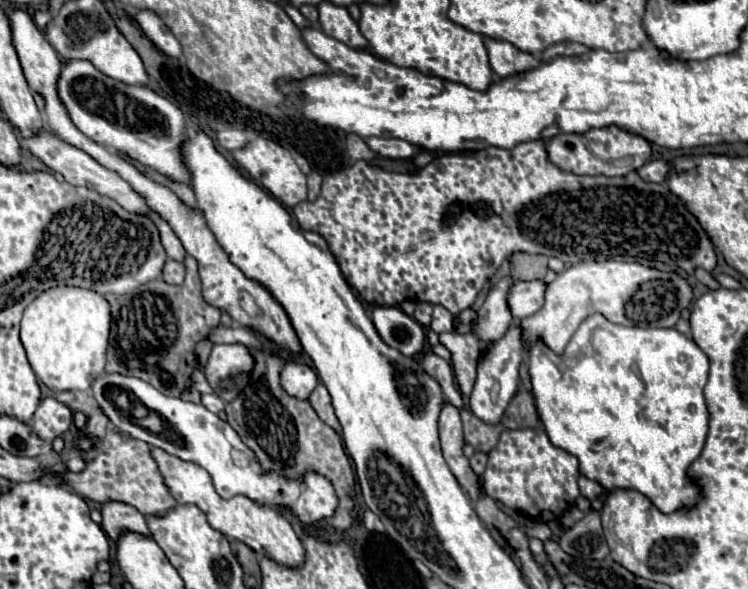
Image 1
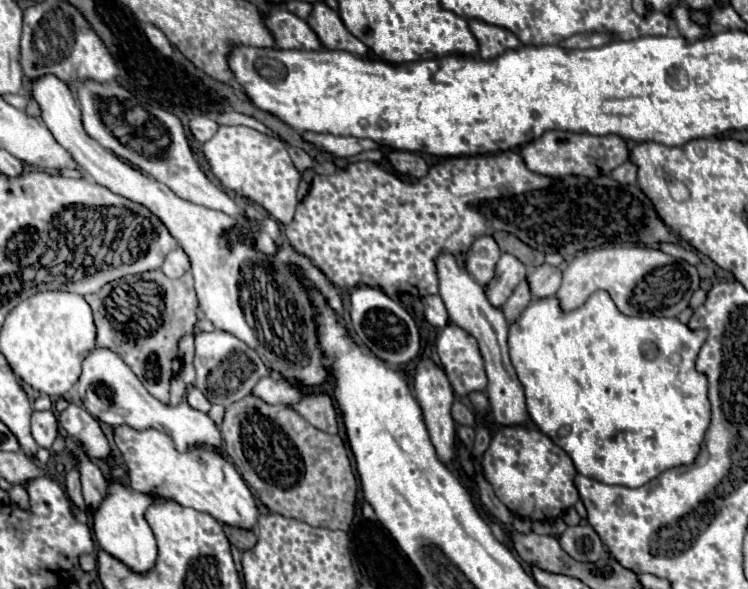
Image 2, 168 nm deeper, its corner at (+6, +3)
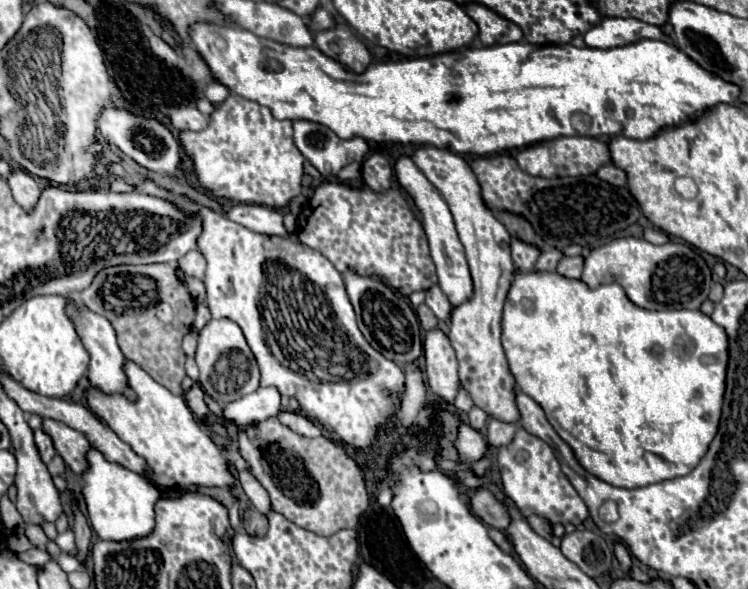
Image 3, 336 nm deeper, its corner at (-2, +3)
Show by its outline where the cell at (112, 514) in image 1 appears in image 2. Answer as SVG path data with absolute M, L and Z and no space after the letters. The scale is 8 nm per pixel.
M66 438L66 448L78 458L78 468L80 468L80 478L82 478L82 494L84 494L84 502L86 508L90 508L92 512L98 510L98 506L102 504L102 500L108 496L108 478L102 474L102 470L92 464L84 452L80 450L80 446Z

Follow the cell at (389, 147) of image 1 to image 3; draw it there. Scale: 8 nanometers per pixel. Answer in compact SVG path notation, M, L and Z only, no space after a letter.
M294 120L294 144L300 154L322 174L324 180L336 176L346 164L362 162L368 154L368 144L364 138L340 140L328 126Z

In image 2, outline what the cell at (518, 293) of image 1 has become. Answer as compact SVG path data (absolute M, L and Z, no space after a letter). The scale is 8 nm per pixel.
M542 264L534 270L530 270L526 276L526 282L530 286L532 298L542 300L542 298L554 296L560 288L560 276L562 276L560 270L554 266L548 266L548 264Z

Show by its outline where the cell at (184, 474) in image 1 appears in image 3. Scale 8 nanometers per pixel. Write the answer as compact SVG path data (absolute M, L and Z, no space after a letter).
M124 362L124 374L128 388L136 394L136 400L128 400L124 394L106 394L94 386L86 390L88 408L106 422L120 440L124 440L138 456L142 456L150 470L152 482L162 488L188 488L188 486L232 486L234 478L228 472L228 462L210 436L196 424L184 398L174 396L160 386L148 372L136 362Z

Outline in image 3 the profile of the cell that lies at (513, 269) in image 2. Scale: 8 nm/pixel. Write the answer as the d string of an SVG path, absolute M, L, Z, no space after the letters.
M518 238L512 240L512 260L514 260L514 266L528 272L534 268L536 260L540 256L540 248L536 244L526 244Z

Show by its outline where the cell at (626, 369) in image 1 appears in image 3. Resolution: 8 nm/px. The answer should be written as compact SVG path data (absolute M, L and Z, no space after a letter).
M514 270L514 278L502 310L502 346L510 364L510 372L516 378L518 388L528 394L546 414L558 436L574 450L580 464L594 476L602 478L612 486L638 488L654 482L664 482L670 478L686 476L696 468L702 456L708 452L712 438L716 436L724 390L726 390L726 368L728 368L728 336L722 326L718 326L710 316L700 310L646 310L628 300L620 284L606 284L600 288L588 288L582 280L566 278L556 272L540 270Z

